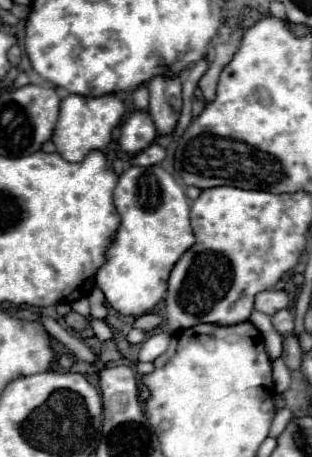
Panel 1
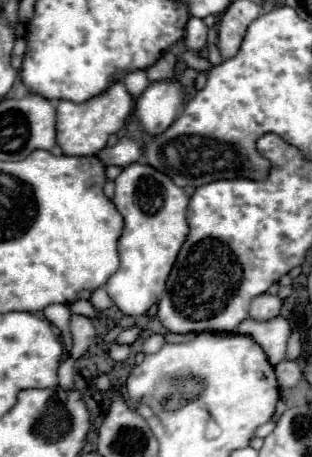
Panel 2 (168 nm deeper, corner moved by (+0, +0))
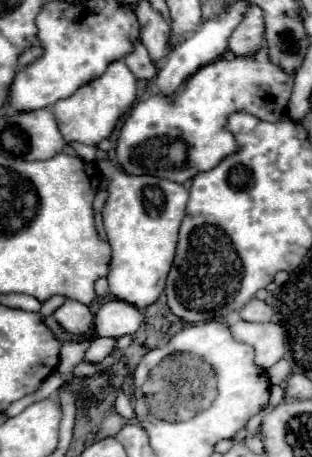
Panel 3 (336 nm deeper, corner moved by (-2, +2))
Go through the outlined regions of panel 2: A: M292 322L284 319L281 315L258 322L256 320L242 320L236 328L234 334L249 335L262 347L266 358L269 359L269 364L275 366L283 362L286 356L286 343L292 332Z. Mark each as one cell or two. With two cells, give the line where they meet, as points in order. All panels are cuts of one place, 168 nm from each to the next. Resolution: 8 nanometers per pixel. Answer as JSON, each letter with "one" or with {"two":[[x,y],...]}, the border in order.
{"A":"one"}

